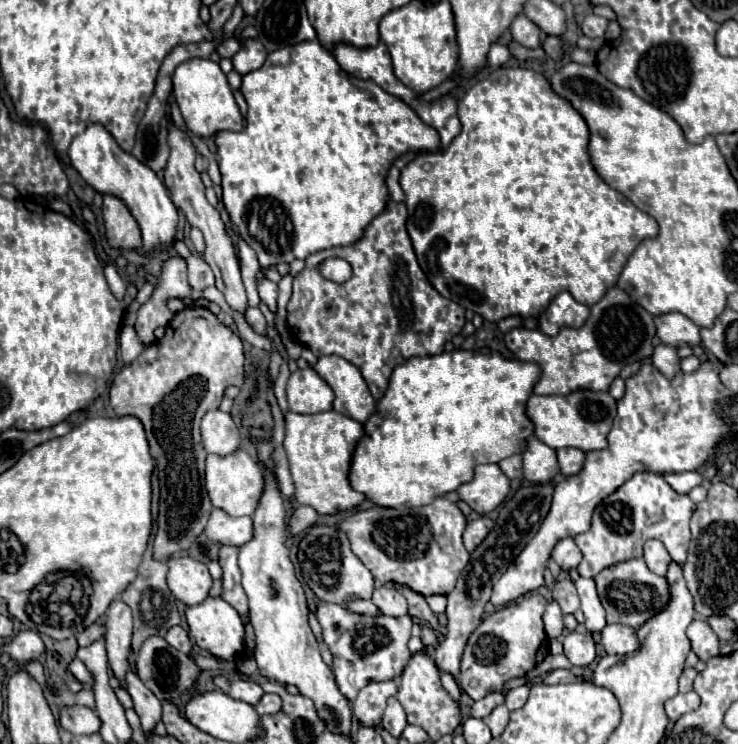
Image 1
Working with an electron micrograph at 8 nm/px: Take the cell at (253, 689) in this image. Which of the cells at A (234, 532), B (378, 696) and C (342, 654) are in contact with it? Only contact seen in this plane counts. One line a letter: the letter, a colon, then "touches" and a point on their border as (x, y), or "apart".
A: apart
B: apart
C: apart

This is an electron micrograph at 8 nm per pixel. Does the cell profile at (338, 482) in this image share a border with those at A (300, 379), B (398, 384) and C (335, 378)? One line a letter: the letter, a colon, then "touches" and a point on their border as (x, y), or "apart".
A: touches (309, 413)
B: touches (350, 465)
C: touches (347, 415)

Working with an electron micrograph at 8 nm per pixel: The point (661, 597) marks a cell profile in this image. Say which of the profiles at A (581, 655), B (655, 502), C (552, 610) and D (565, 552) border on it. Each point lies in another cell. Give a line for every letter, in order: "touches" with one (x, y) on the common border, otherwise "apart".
A: apart
B: touches (617, 563)
C: apart
D: apart

